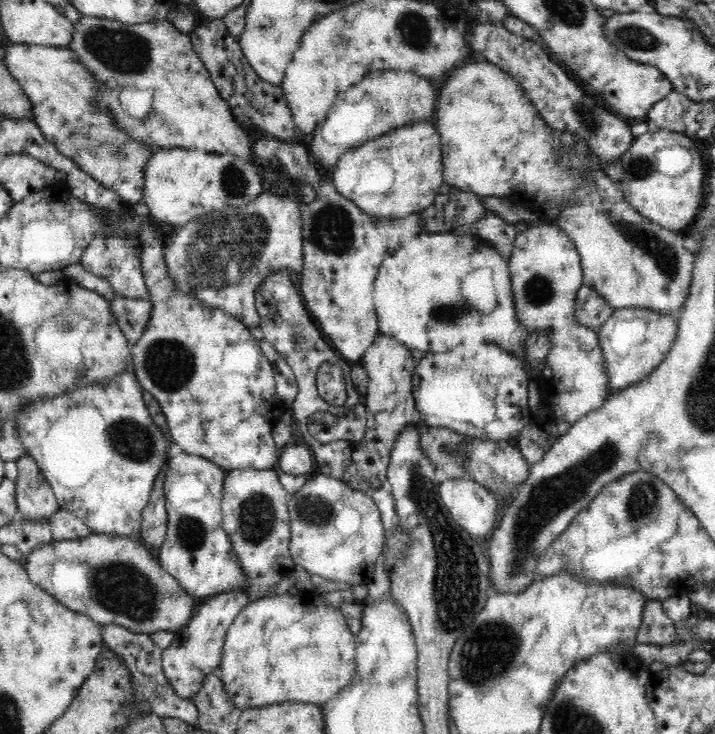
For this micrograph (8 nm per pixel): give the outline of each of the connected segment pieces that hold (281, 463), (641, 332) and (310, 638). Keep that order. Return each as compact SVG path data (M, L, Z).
M306 444L285 445L279 453L276 465L286 474L311 476L317 472L313 453Z
M614 309L597 332L612 392L626 389L652 374L668 356L677 337L679 320L679 315L657 313L650 309Z
M305 592L298 596L271 595L248 603L228 629L220 658L220 678L229 698L240 710L260 708L284 700L300 700L322 706L340 690L346 689L354 676L357 636L352 634L344 615L335 606L324 601L320 592Z

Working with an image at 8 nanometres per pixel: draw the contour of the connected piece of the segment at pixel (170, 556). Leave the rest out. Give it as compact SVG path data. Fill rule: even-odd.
M179 453L169 458L166 478L163 484L167 501L168 522L166 538L164 538L164 542L162 542L162 546L160 546L160 550L158 551L159 561L161 562L162 568L164 568L168 574L176 578L180 586L182 586L188 594L199 599L221 592L242 591L245 587L244 571L240 566L236 553L232 550L228 534L226 534L222 526L221 504L226 474L228 474L226 469L220 468L220 466L214 462L210 462L207 458L202 458L194 454ZM188 476L198 476L198 482L192 480L192 484L204 486L204 488L206 488L206 494L204 494L204 498L200 498L200 500L190 500L190 502L186 502L186 504L174 508L174 506L172 506L172 504L174 504L174 502L172 502L172 500L174 500L174 498L172 498L172 492L174 492L174 490L172 490L172 484L174 484L174 482L186 482Z

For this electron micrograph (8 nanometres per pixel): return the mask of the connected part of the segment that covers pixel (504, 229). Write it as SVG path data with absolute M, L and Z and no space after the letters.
M490 212L486 218L474 222L476 228L475 236L494 247L507 261L514 250L514 241L517 235L514 223L498 217L496 213Z

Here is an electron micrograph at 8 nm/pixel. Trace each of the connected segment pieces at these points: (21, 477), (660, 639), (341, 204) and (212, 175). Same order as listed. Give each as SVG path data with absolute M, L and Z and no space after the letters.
M28 453L22 454L16 464L17 514L30 521L47 519L60 508L51 484Z
M648 599L641 617L642 622L636 633L638 643L659 646L675 643L676 631L673 621L666 615L662 601Z
M330 171L322 172L322 184L311 203L302 203L303 270L302 296L311 317L329 344L353 364L360 361L377 337L374 306L375 280L382 262L403 242L422 232L419 213L406 218L374 218L364 214L342 196L331 181Z
M158 148L144 170L143 202L149 206L151 219L176 228L228 206L246 206L265 192L259 166L243 162L230 153L209 153L200 149Z

